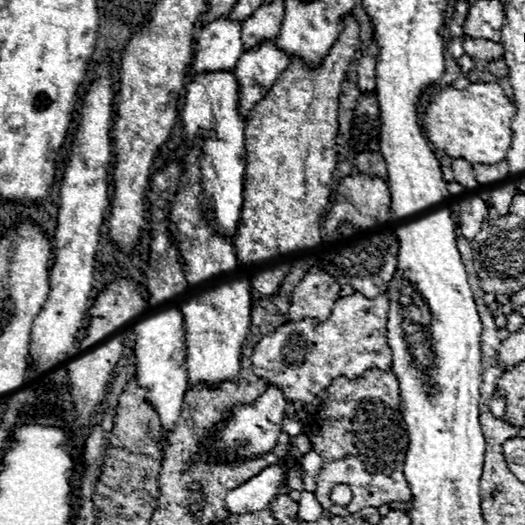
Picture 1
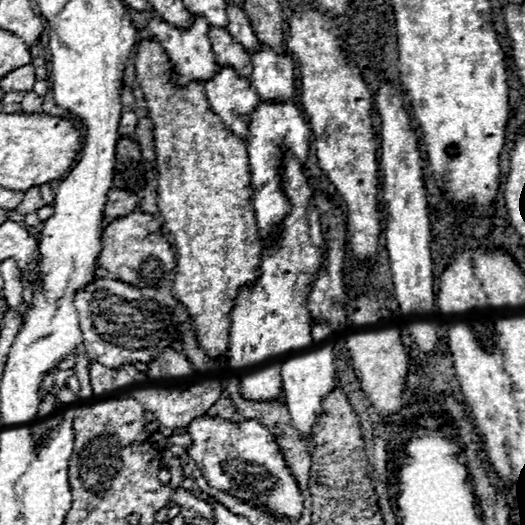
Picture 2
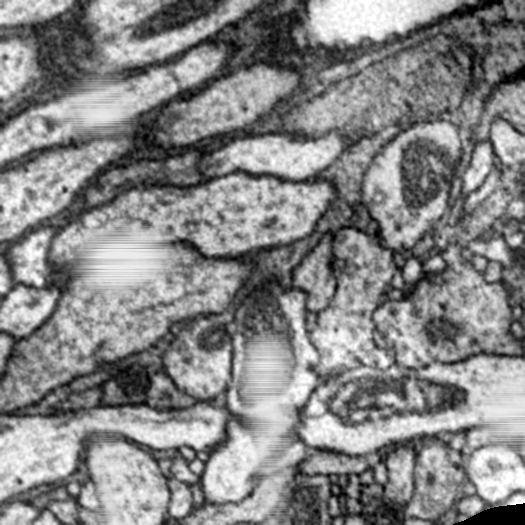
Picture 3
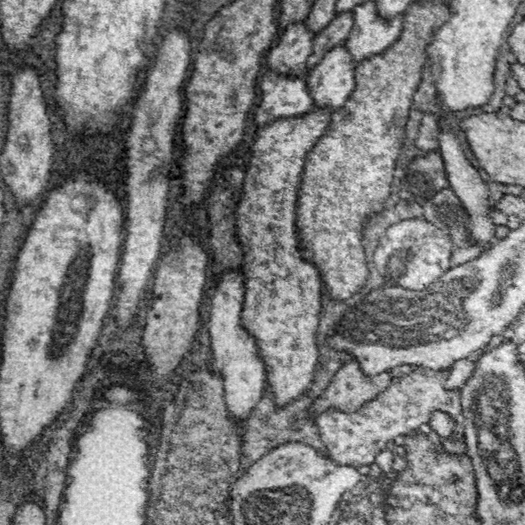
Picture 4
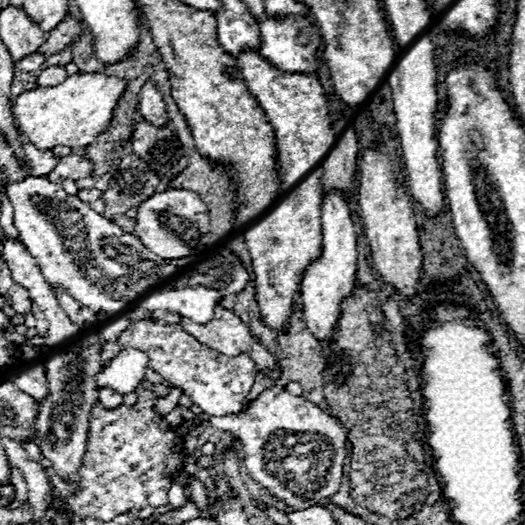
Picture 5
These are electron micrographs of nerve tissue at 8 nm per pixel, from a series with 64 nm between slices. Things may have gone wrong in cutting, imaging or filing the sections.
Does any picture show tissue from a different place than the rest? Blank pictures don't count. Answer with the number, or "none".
none

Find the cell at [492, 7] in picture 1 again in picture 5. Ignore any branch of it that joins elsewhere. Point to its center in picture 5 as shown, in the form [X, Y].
[16, 30]

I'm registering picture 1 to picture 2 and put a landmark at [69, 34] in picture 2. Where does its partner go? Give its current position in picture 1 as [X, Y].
[427, 0]

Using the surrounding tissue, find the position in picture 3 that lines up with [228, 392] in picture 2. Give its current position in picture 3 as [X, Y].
[346, 220]

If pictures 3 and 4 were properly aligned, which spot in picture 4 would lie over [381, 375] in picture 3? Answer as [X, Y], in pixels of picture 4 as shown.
[469, 423]

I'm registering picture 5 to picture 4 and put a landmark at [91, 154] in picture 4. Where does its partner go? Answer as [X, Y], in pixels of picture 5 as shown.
[472, 89]

